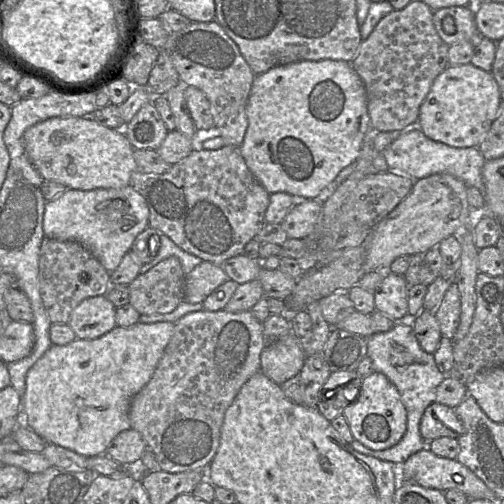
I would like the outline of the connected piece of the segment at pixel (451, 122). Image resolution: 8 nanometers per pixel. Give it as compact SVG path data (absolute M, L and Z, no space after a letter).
M471 63L448 65L433 81L419 108L420 130L429 139L452 147L478 147L495 120L503 101L491 72Z

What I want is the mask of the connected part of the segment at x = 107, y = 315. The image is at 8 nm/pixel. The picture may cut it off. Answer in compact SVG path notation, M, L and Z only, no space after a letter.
M106 296L89 297L73 309L68 325L77 339L96 339L117 326L116 309Z

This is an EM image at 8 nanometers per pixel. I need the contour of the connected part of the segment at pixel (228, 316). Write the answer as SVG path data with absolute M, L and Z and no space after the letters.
M224 309L218 311L194 311L184 315L174 324L174 333L166 346L163 356L150 381L133 397L131 401L129 409L130 424L132 429L137 430L143 436L147 447L155 454L160 470L169 473L207 470L207 467L210 465L219 448L221 428L226 410L232 404L243 384L260 371L260 356L267 344L267 340L263 334L262 322L258 321L249 310L241 312L228 312Z

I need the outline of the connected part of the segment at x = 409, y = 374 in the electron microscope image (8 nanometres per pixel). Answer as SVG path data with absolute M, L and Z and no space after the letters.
M396 322L386 331L373 333L366 338L367 356L373 363L374 371L383 373L397 388L401 401L406 409L407 429L401 440L394 446L383 450L372 450L354 439L352 447L365 455L380 460L390 461L402 465L409 456L427 447L427 442L420 434L420 420L425 409L435 401L436 388L447 376L436 366L434 356L425 352L418 343L409 322Z

